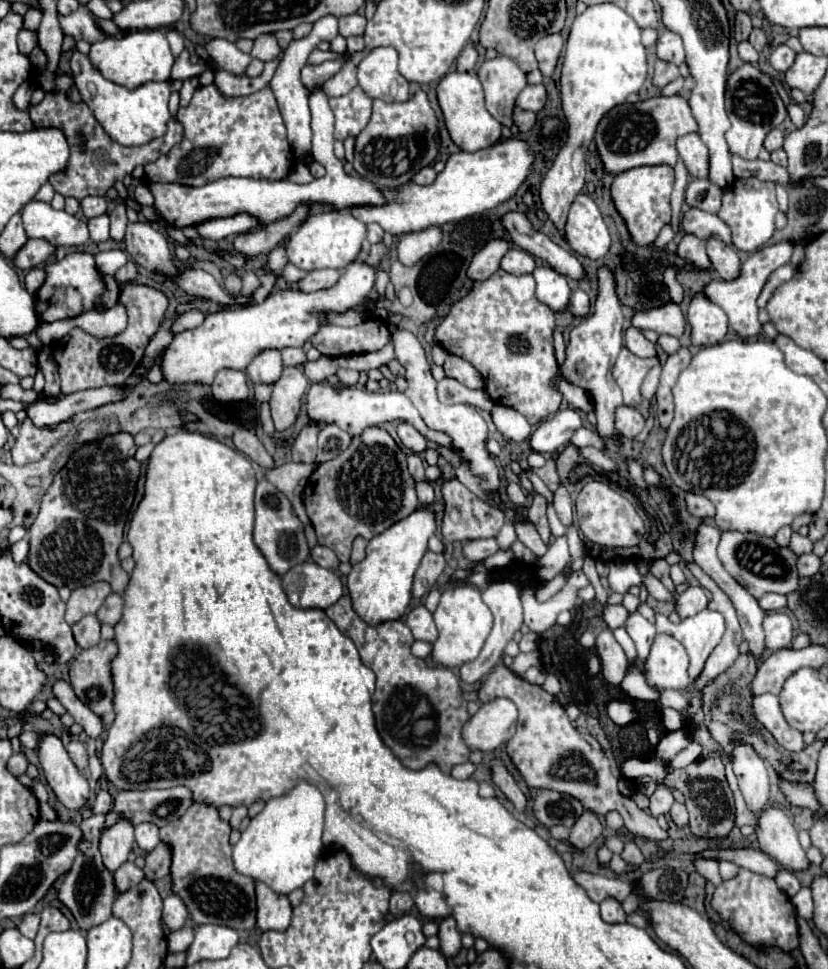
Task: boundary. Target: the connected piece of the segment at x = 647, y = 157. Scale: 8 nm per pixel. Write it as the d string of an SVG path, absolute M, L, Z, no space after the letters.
M682 95L652 97L638 103L622 103L608 111L596 129L596 145L604 169L622 173L640 165L670 165L678 161L676 139L686 133L696 133L698 125L692 117L690 105Z

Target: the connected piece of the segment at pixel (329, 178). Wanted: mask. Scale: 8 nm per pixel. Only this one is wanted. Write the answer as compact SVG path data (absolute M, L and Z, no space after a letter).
M320 87L310 91L310 111L312 111L312 157L314 161L322 163L326 169L326 175L322 179L314 179L312 183L298 185L292 181L266 181L266 179L244 179L244 177L224 177L212 183L206 183L204 187L186 187L178 183L148 183L152 195L154 195L154 207L156 211L174 227L192 227L200 225L210 219L222 219L222 217L234 217L238 213L248 213L256 217L260 223L272 223L280 217L292 215L298 205L308 205L312 209L314 205L328 207L328 209L350 209L350 207L364 207L364 205L386 205L388 199L384 195L384 189L372 181L366 181L362 177L346 175L342 169L342 161L336 159L332 145L334 145L334 115L328 105L328 97Z

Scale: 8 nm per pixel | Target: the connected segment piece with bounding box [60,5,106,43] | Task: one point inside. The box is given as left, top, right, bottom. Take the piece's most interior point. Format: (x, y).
(79, 24)

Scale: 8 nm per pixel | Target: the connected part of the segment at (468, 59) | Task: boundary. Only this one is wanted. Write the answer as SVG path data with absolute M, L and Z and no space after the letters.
M468 43L458 57L458 71L472 71L476 61L478 61L478 51L472 43Z

